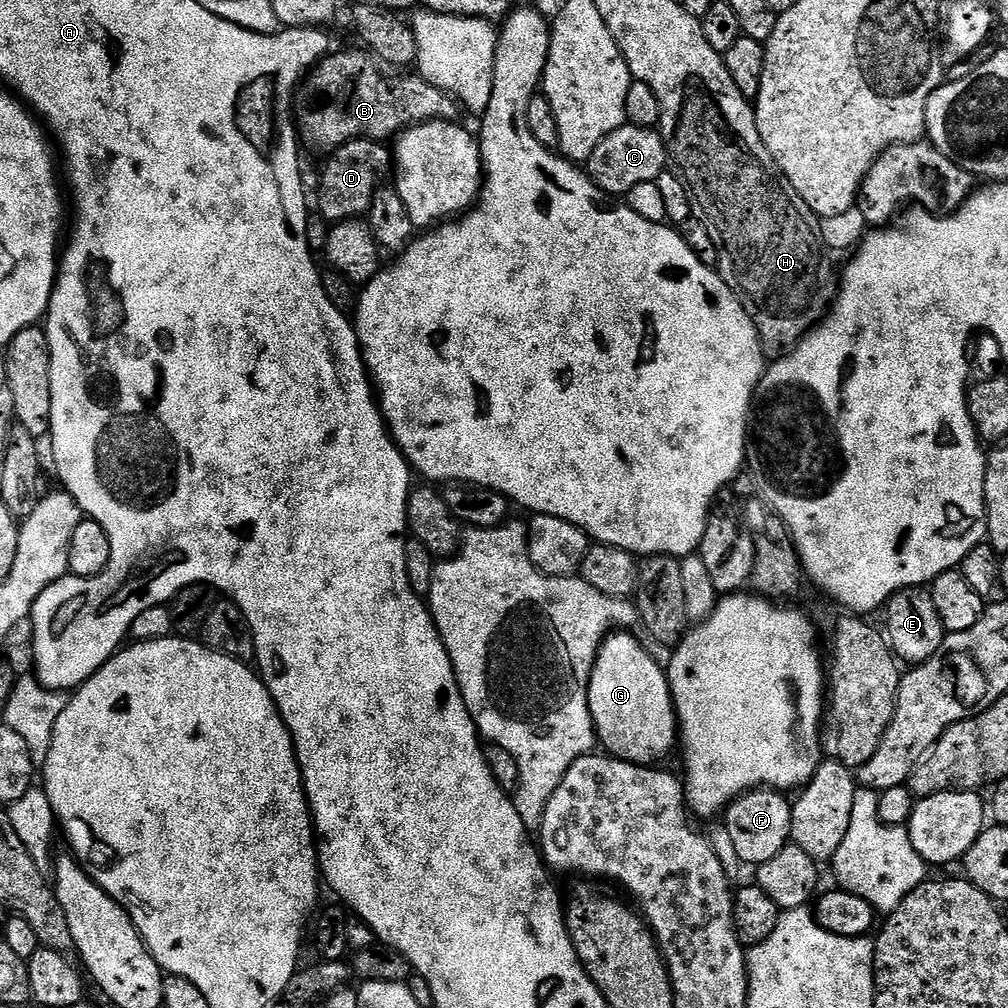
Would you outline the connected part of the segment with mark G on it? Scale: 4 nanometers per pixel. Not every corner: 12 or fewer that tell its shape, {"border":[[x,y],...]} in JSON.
{"border":[[628,630],[588,683],[599,747],[656,766],[678,744],[665,669]]}

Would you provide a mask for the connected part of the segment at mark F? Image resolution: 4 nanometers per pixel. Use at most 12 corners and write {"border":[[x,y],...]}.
{"border":[[758,788],[723,813],[741,865],[790,842],[792,804]]}

